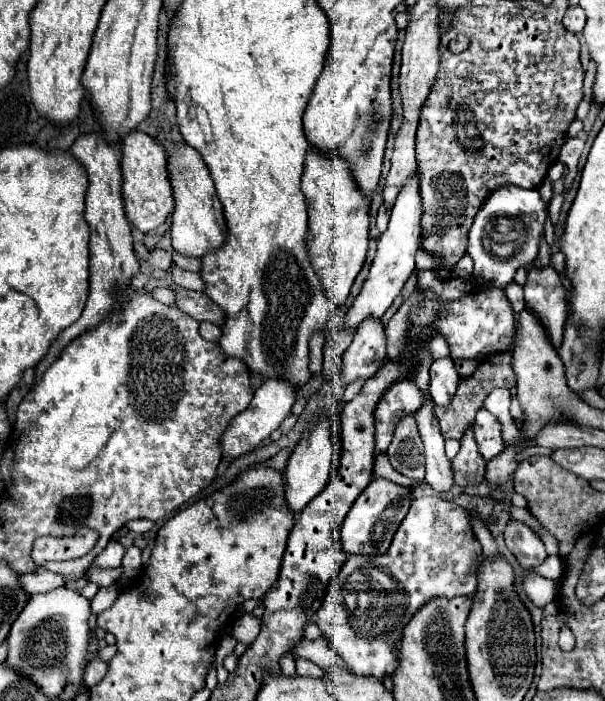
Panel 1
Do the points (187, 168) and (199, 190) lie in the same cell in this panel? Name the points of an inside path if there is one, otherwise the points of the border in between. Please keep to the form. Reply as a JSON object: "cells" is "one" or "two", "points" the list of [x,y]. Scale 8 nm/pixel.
{"cells":"one","points":[[198,177]]}

